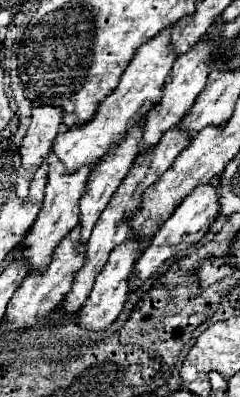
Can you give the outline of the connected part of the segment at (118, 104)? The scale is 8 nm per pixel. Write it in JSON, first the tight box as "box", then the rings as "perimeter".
{"box":[52,30,176,172],"perimeter":[[[162,30],[156,38],[146,42],[136,52],[136,56],[132,58],[128,68],[124,70],[120,84],[100,104],[94,120],[84,126],[70,128],[64,134],[62,132],[58,134],[58,138],[54,140],[52,152],[58,156],[58,160],[66,166],[68,172],[76,172],[80,166],[94,168],[102,160],[102,154],[106,154],[106,150],[110,150],[110,146],[114,146],[114,142],[118,142],[118,138],[122,138],[122,134],[126,134],[126,130],[130,130],[130,126],[134,126],[134,122],[138,122],[138,118],[144,118],[148,114],[148,110],[160,100],[164,80],[170,74],[170,68],[176,58],[174,50],[168,48],[168,44],[170,44],[168,30]]]}

